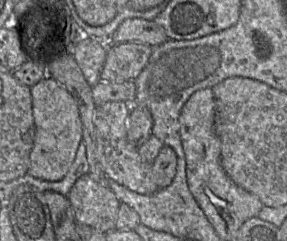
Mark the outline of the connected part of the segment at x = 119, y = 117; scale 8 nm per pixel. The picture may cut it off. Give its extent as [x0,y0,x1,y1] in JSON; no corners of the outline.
[95,102,159,194]

